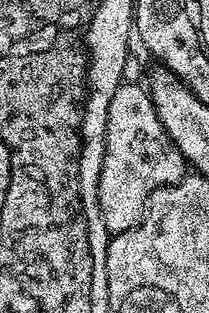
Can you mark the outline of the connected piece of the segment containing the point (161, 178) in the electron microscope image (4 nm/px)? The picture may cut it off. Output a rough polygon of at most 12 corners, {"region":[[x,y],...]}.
{"region":[[147,87],[108,104],[98,203],[107,231],[138,225],[179,182],[182,153]]}

